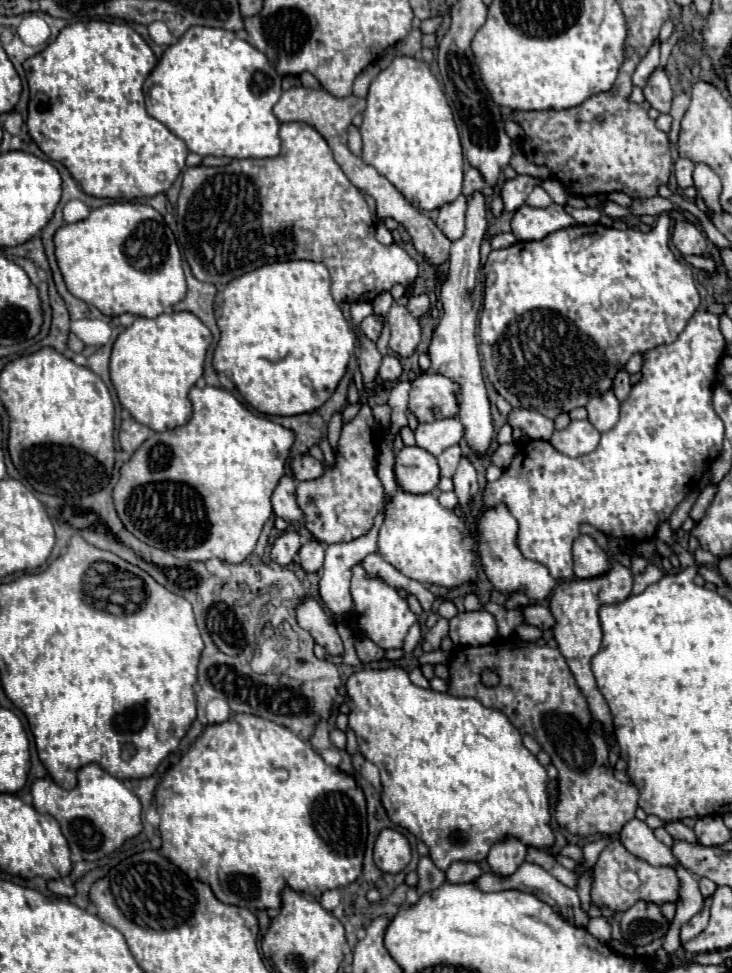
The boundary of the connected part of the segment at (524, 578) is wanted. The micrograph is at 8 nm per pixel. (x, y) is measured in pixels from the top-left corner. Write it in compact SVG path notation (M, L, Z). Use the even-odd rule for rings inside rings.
M496 506L488 512L482 514L482 520L480 520L480 562L482 562L482 568L488 576L488 580L492 582L494 590L506 594L506 596L512 596L512 594L524 594L528 596L530 600L544 600L550 596L550 592L554 590L556 586L556 580L550 576L548 568L538 564L538 562L532 562L532 560L526 560L520 550L516 548L516 532L518 532L518 522L516 518L508 512L506 506Z

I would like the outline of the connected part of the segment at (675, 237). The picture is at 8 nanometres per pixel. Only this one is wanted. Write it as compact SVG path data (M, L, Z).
M680 220L674 224L674 232L672 232L672 244L682 252L682 256L690 256L690 254L704 254L706 252L706 236L702 234L702 230L698 230L692 222L688 220Z

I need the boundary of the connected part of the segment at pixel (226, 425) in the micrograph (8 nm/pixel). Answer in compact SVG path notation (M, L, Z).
M204 386L204 388L192 388L188 394L192 406L194 406L194 414L190 418L188 424L176 428L176 430L166 430L166 432L152 432L150 438L134 452L134 456L122 466L120 470L120 480L114 488L114 504L116 504L116 512L120 516L120 520L124 522L124 526L142 542L154 546L154 548L162 548L168 550L172 556L182 558L182 560L210 560L210 558L218 558L222 562L228 564L240 564L244 562L252 552L254 546L258 542L258 536L262 532L262 526L266 524L266 520L272 516L272 504L270 504L270 496L276 488L276 484L280 482L280 478L286 472L286 460L290 456L290 448L296 440L296 434L268 418L256 416L254 412L250 412L244 404L240 404L234 394L230 394L224 388L214 388L214 386Z

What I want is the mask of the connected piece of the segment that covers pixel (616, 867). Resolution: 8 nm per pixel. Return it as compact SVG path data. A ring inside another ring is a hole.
M612 840L600 854L594 866L594 884L592 884L592 902L596 906L608 906L614 912L628 910L638 900L648 900L654 904L664 904L678 898L678 876L668 866L650 866L648 862L632 856L620 840Z

